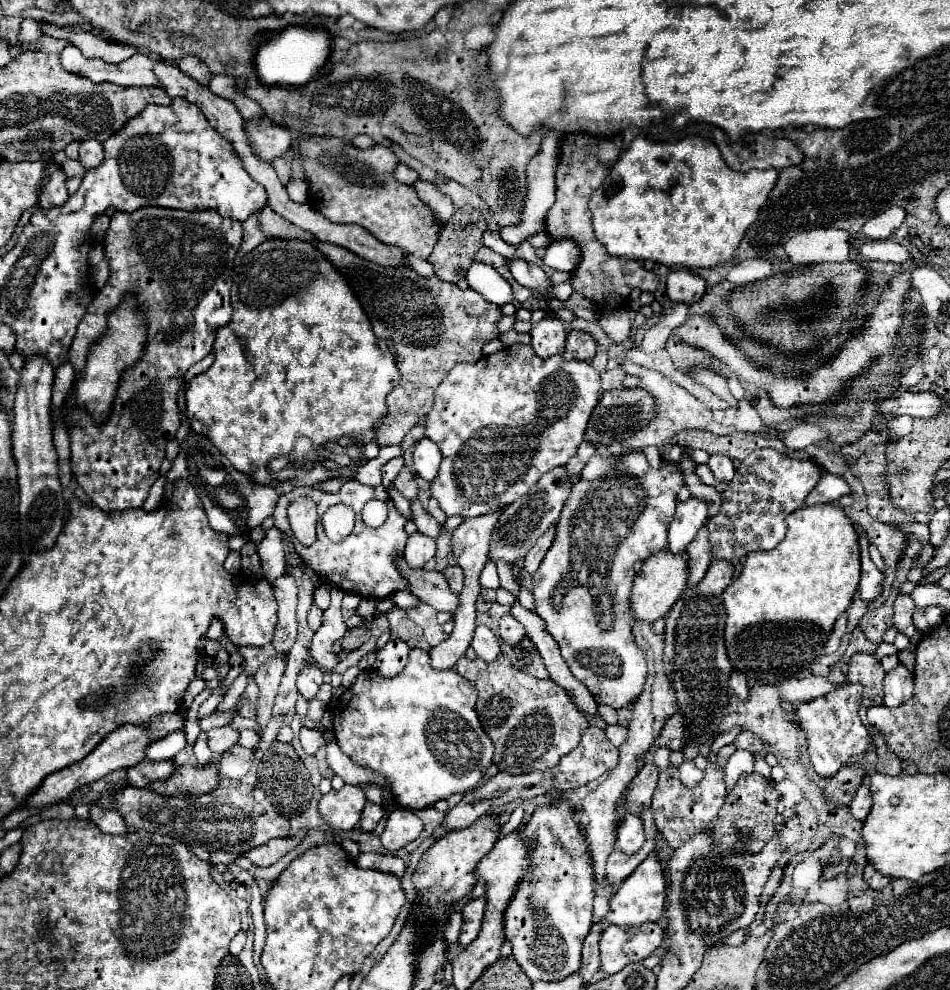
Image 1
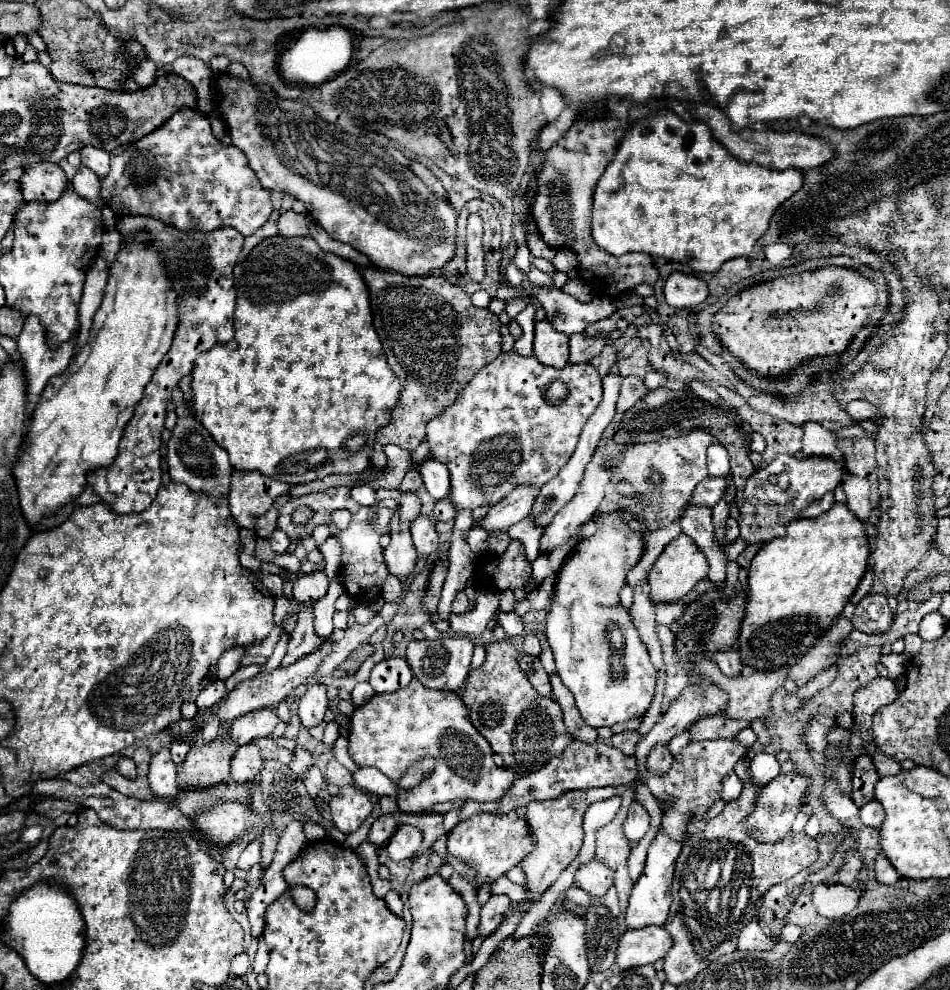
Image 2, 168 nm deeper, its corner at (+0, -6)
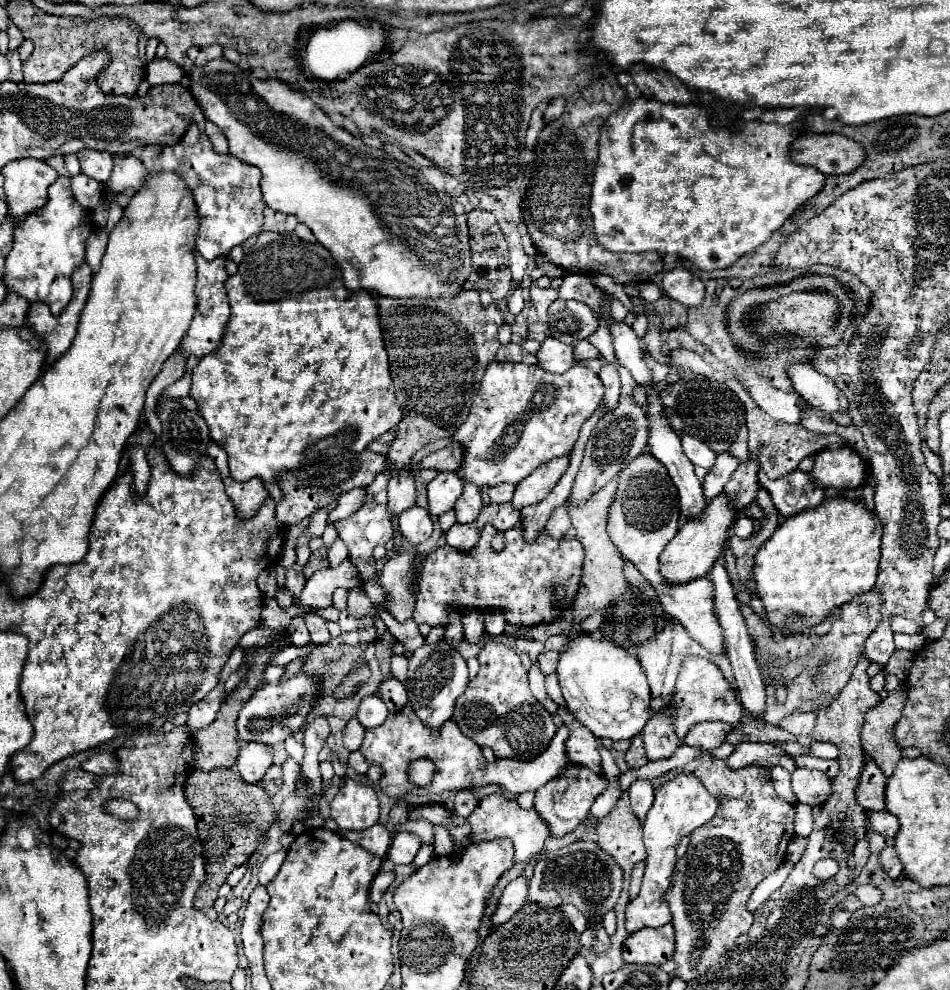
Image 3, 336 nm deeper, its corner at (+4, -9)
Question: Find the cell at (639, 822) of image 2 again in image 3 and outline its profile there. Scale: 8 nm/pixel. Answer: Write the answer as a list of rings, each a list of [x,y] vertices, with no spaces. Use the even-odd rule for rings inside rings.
[[[638,779],[630,785],[628,793],[630,793],[630,809],[636,815],[636,819],[644,825],[646,813],[654,801],[654,785],[646,779]]]

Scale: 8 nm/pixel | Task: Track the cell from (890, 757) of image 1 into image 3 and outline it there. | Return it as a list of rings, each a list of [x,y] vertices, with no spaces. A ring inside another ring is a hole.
[[[904,689],[890,691],[886,699],[866,711],[866,719],[862,725],[860,739],[864,753],[882,769],[886,777],[892,775],[898,761],[902,759],[902,751],[892,739],[892,725],[900,719],[900,709],[904,707],[904,701]]]

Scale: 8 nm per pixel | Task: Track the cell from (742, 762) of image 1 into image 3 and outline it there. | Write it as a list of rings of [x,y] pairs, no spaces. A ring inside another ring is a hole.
[[[678,773],[670,781],[662,783],[654,793],[654,803],[644,821],[644,845],[648,851],[646,869],[642,877],[642,889],[636,899],[632,899],[626,907],[626,929],[634,933],[644,927],[662,927],[670,923],[670,911],[664,901],[664,893],[670,887],[670,877],[676,865],[676,847],[680,839],[692,833],[696,827],[704,825],[704,821],[712,819],[720,801],[716,795],[708,793],[704,785],[692,773]]]

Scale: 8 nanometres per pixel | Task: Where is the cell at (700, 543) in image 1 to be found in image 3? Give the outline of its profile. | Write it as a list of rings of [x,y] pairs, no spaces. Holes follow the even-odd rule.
[[[748,461],[732,473],[732,479],[724,487],[724,493],[728,495],[732,509],[740,511],[750,501],[754,501],[756,491],[758,491],[758,475],[756,473],[758,473],[758,461]]]

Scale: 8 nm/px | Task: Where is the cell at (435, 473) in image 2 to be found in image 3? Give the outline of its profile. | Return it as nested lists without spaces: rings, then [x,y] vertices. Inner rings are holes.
[[[438,473],[430,483],[428,483],[428,501],[430,501],[430,513],[432,515],[442,515],[450,511],[456,503],[456,499],[462,493],[464,483],[456,473]]]

